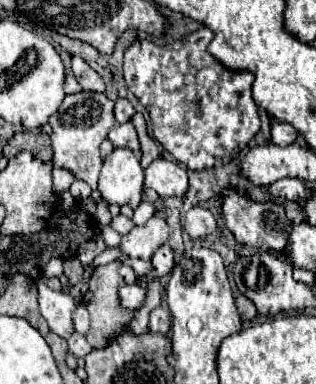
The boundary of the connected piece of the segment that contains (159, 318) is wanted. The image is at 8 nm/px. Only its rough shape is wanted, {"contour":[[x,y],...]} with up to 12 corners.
{"contour":[[163,308],[151,312],[149,330],[167,334],[171,314]]}

